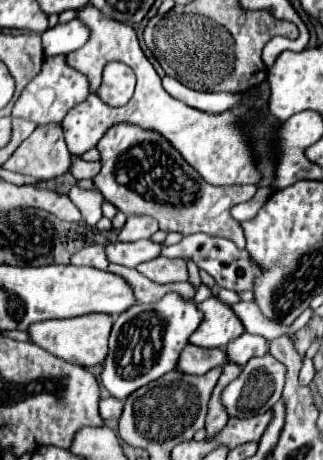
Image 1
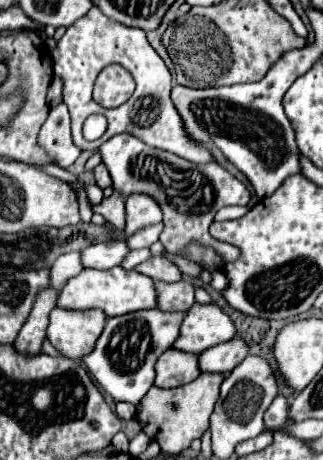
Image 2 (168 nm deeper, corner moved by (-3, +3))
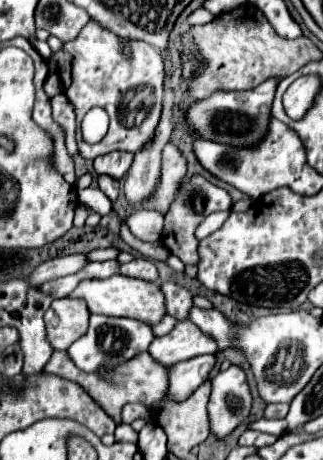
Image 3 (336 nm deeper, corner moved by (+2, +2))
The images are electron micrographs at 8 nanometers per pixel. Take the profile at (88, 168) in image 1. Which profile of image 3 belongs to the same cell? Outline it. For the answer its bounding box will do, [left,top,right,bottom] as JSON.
[98,175,120,201]

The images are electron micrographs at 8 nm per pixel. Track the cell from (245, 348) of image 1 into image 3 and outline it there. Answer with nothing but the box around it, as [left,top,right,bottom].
[168,355,216,401]

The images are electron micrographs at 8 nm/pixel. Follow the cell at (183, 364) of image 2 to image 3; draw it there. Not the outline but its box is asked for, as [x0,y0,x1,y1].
[46,351,168,423]

